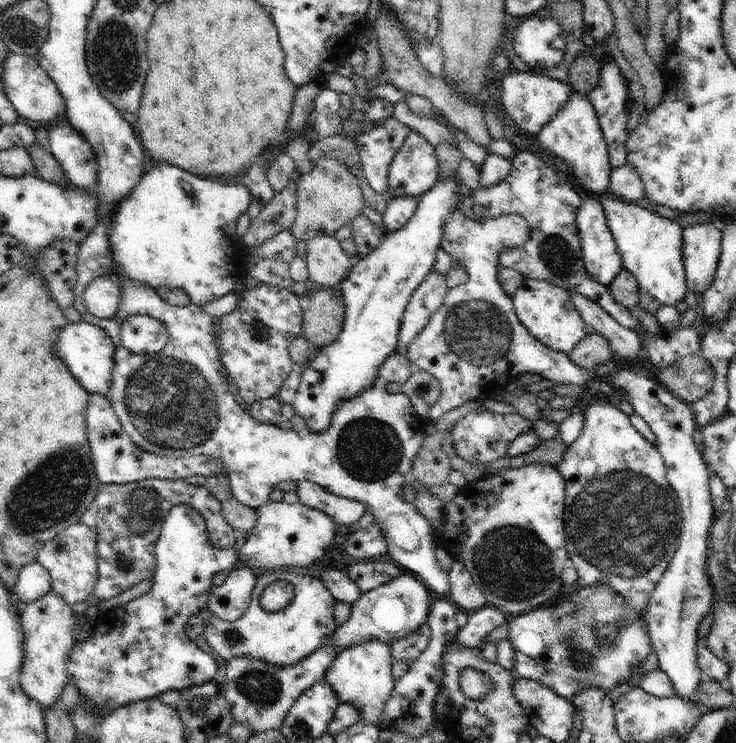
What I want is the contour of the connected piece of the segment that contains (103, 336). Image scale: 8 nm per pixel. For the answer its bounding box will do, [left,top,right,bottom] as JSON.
[57,320,115,397]

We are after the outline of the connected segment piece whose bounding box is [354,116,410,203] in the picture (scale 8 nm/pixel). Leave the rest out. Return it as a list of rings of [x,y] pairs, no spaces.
[[[391,116],[384,118],[382,124],[374,126],[374,128],[368,130],[368,132],[364,132],[364,134],[361,134],[354,140],[360,155],[360,165],[368,184],[377,194],[381,194],[387,203],[392,202],[392,196],[388,194],[388,170],[394,156],[400,150],[400,146],[408,138],[408,134],[410,134],[408,126],[396,120],[394,116]]]

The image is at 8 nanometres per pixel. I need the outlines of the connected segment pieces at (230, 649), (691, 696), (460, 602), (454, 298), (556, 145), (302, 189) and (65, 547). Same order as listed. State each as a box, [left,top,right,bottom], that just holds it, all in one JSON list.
[[205,568,336,667],[601,370,716,709],[448,561,488,613],[407,208,595,421],[537,90,612,198],[290,157,364,242],[37,522,98,605]]

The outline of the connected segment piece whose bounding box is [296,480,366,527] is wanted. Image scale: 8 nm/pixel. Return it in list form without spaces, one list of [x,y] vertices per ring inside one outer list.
[[[298,481],[297,495],[306,506],[321,510],[338,526],[350,527],[366,514],[362,502],[338,496],[314,481]]]

